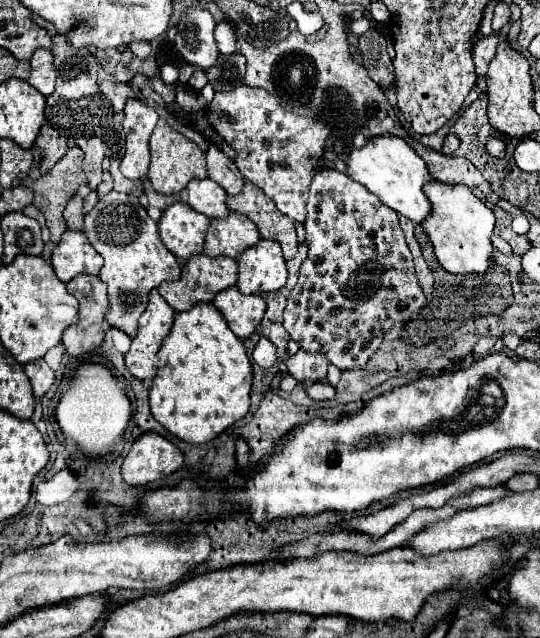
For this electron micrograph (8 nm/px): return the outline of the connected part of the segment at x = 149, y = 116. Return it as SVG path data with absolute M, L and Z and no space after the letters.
M128 99L124 107L124 133L126 133L126 153L120 163L120 171L128 179L144 179L150 165L148 139L158 123L158 113L154 107L140 99Z

